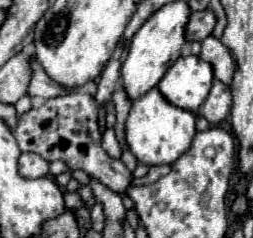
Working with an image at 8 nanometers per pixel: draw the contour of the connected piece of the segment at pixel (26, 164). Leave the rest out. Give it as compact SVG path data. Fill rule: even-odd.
M21 153L19 157L19 173L25 179L39 179L49 175L49 161L43 161L37 153Z

